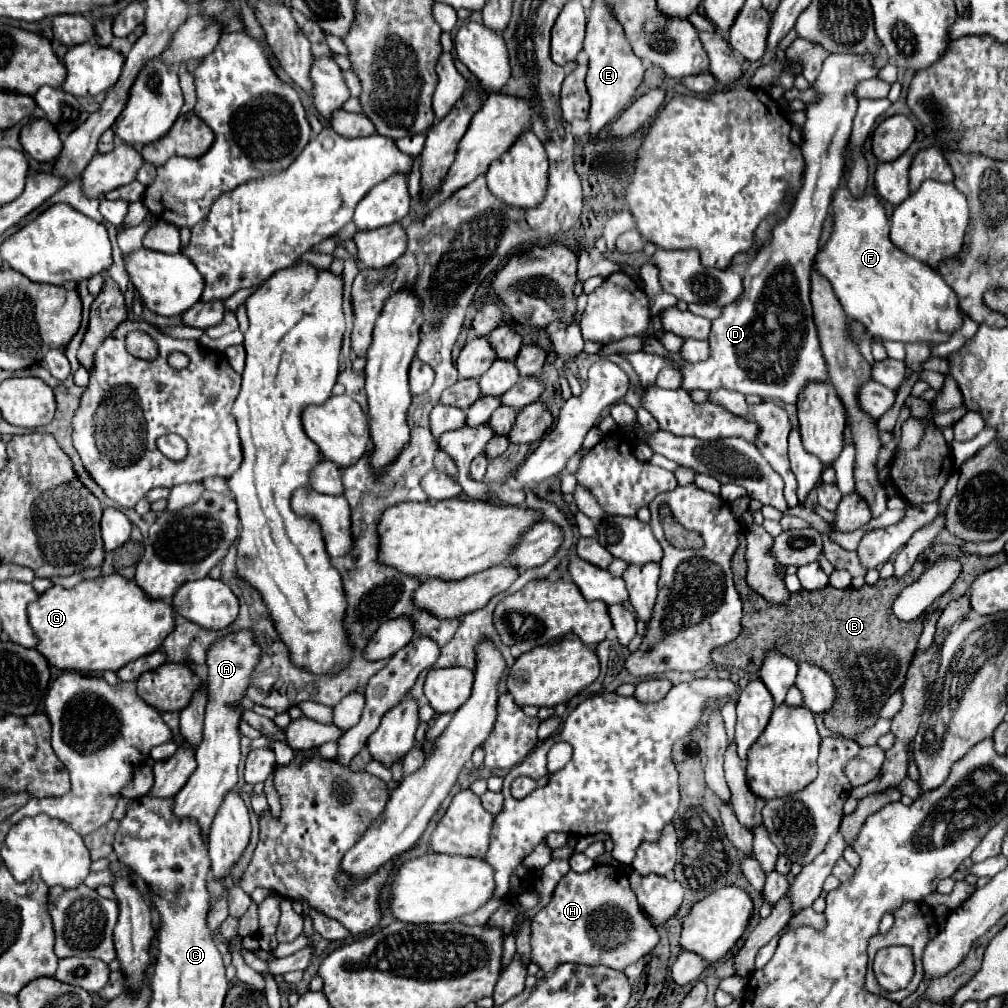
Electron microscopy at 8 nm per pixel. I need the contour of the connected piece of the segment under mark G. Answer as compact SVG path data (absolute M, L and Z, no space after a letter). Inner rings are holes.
M110 574L106 578L100 576L94 580L82 580L74 588L48 588L38 600L34 600L34 604L28 604L28 622L38 638L36 650L48 660L50 666L70 672L116 672L138 656L146 656L162 648L164 638L174 630L174 610L164 600L146 598L136 582Z

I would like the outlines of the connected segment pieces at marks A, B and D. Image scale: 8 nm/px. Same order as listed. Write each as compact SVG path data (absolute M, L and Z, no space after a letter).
M252 630L226 634L210 644L206 654L206 684L208 704L204 718L202 742L196 750L198 768L186 782L186 786L174 796L174 814L180 818L192 818L200 824L202 832L208 834L210 824L224 800L224 796L238 784L238 762L240 762L240 710L250 684L252 672L260 662L260 646Z
M740 536L740 550L736 552L736 556L732 556L732 572L734 572L734 582L736 582L736 588L738 588L738 592L740 592L740 598L742 598L742 602L744 602L744 618L742 618L742 632L740 632L740 636L736 638L736 640L732 640L732 642L728 642L728 644L724 644L724 646L720 646L720 648L716 648L716 652L712 652L712 662L718 666L718 668L744 668L744 670L748 670L748 672L758 672L758 668L760 668L760 662L762 662L762 658L764 658L764 652L768 652L768 650L774 650L774 648L778 648L780 652L784 652L784 654L788 654L790 658L794 658L796 662L808 662L808 664L816 664L816 666L820 666L820 668L824 668L826 672L832 672L832 680L836 682L836 704L834 704L834 708L830 708L828 712L824 712L824 726L830 730L830 732L834 732L834 734L840 734L842 738L848 738L848 740L854 740L860 732L864 732L866 728L870 728L870 726L874 726L876 724L876 720L880 718L880 710L882 710L882 706L884 706L884 702L904 684L904 678L906 678L906 670L908 670L908 666L910 666L910 662L912 662L912 656L914 656L914 650L916 650L916 644L918 644L918 638L920 638L920 634L922 634L922 618L920 620L916 620L916 622L900 622L900 620L896 620L894 618L894 614L892 614L892 598L898 594L898 590L900 588L904 588L904 586L896 586L898 582L894 582L894 578L890 578L890 580L886 580L886 582L876 582L874 586L870 586L870 584L864 584L862 588L854 588L854 586L850 586L850 588L844 588L844 590L836 590L836 588L832 588L832 586L824 586L824 588L818 588L818 590L800 590L800 592L794 592L794 594L790 594L790 600L788 600L788 604L768 604L756 590L752 590L752 588L748 588L748 582L746 582L746 558L744 558L744 536Z
M838 54L824 60L824 68L812 84L812 88L822 94L822 100L806 106L802 144L806 172L792 212L788 220L772 230L772 236L758 250L756 258L746 264L744 290L736 298L736 304L728 304L722 316L712 322L712 356L700 364L670 362L682 372L682 390L714 392L726 388L740 394L758 394L760 398L796 404L804 384L820 380L828 382L826 362L820 352L810 306L810 272L812 260L818 252L822 224L828 216L832 194L838 188L844 170L844 150L848 146L852 118L856 116L858 106L854 88L860 80L876 78L876 74L878 70L872 66L872 58L868 56Z

